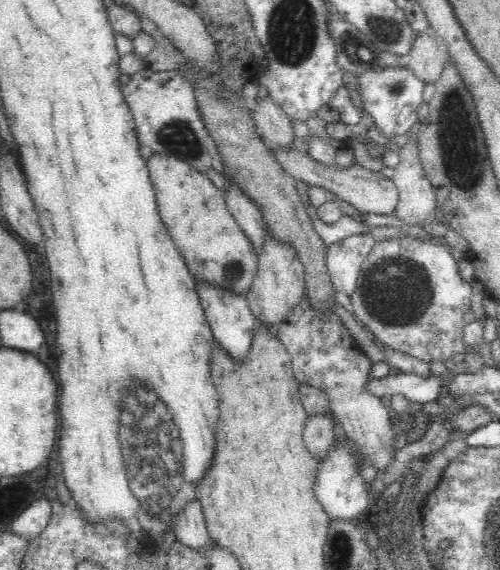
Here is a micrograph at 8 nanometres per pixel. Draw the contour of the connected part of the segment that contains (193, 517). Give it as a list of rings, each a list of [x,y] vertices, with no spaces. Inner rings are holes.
[[[197,497],[193,498],[193,501],[189,501],[181,513],[176,515],[173,530],[177,541],[201,549],[210,540],[204,517],[202,504]]]

